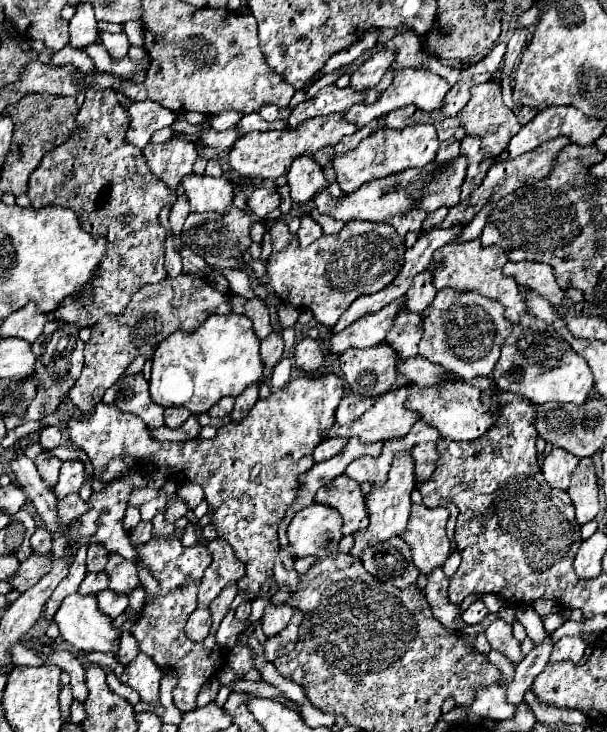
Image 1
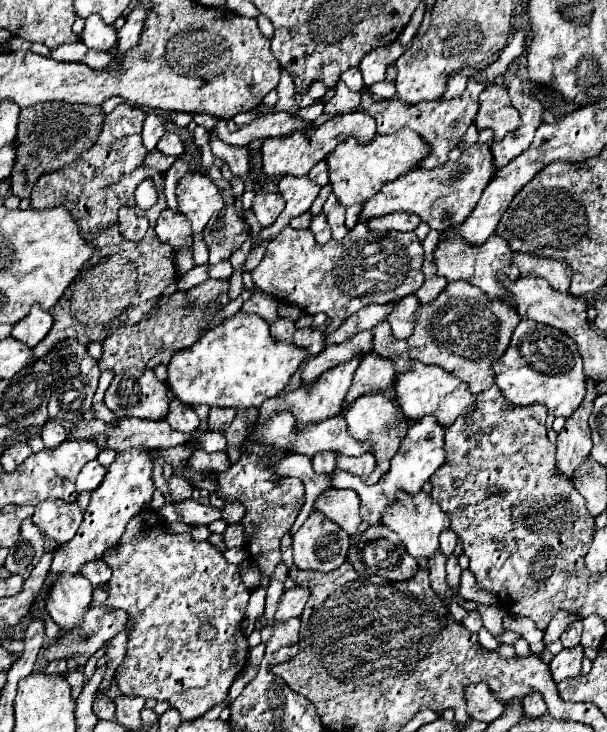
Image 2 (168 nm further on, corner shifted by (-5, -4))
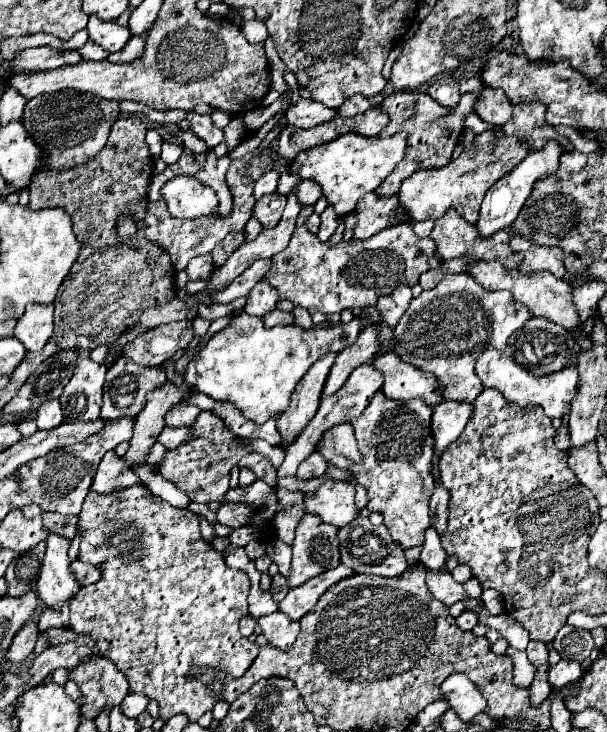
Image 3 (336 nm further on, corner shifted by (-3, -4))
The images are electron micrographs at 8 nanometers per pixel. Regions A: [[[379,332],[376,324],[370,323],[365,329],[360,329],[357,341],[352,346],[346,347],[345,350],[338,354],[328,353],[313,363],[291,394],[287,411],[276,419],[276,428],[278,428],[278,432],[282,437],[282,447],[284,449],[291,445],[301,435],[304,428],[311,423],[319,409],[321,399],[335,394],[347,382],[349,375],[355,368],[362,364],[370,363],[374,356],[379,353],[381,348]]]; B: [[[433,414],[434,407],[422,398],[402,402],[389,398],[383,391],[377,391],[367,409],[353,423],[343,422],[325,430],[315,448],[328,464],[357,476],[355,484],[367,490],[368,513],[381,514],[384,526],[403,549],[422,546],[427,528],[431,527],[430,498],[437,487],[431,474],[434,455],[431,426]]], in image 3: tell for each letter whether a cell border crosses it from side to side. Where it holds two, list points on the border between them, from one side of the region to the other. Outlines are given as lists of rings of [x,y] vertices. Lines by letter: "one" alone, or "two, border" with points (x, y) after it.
A: two, border (336, 354), (322, 387), (322, 397)
B: two, border (352, 423), (356, 448), (361, 458), (346, 471)

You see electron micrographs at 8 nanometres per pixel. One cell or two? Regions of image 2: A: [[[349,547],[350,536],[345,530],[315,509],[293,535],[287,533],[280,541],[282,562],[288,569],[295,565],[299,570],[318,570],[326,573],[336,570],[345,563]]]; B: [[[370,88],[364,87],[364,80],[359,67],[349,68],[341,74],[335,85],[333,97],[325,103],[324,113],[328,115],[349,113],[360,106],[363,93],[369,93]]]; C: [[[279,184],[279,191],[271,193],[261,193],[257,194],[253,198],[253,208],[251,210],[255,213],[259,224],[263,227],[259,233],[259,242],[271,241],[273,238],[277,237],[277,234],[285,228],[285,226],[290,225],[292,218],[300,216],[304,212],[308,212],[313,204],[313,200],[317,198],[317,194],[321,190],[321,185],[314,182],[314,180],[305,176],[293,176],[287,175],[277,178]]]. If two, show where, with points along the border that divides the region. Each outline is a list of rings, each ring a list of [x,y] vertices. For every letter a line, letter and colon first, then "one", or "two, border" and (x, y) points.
A: two, border (292, 535), (291, 557), (294, 564)
B: two, border (340, 80), (355, 91), (359, 91), (364, 87)
C: two, border (279, 191), (285, 202), (284, 208), (270, 225), (263, 228)

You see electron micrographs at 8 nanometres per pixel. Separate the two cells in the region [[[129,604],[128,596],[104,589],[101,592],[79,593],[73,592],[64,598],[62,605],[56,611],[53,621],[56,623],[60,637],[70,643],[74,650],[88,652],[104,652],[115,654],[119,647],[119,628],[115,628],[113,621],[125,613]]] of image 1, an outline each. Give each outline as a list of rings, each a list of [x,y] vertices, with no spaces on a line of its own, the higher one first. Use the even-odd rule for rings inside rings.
[[[104,589],[95,595],[98,608],[112,621],[115,621],[118,616],[125,613],[126,607],[129,604],[128,596],[113,592],[110,589]]]
[[[73,592],[64,598],[62,605],[53,618],[59,630],[60,637],[70,643],[74,650],[88,652],[104,652],[115,654],[119,647],[119,628],[115,628],[112,619],[105,616],[98,608],[94,593]]]

